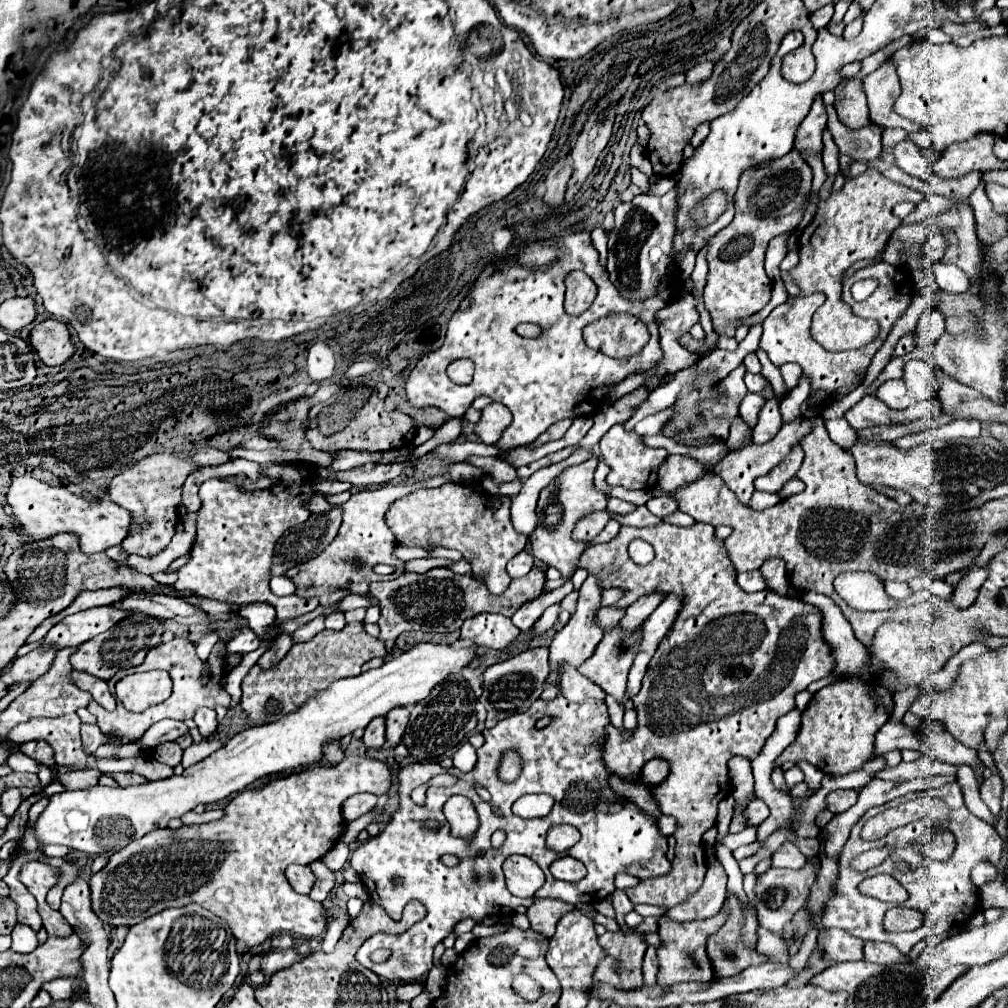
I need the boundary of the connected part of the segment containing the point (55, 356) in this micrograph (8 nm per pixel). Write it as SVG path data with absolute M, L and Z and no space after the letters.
M56 319L36 323L30 335L30 343L32 347L36 347L42 363L50 367L64 365L76 353L76 347L72 343L72 335L66 323L56 321Z

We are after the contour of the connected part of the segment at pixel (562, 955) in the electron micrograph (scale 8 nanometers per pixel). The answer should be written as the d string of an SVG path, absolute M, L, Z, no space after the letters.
M572 909L558 921L556 933L550 939L550 949L546 953L548 967L558 977L560 985L576 985L586 989L592 985L592 975L600 959L604 959L604 949L598 945L598 935L594 931L592 919L582 915L578 909Z

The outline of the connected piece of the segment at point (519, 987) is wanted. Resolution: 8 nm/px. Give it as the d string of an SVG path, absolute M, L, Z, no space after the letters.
M518 975L514 979L514 987L516 987L516 993L520 993L520 997L524 997L524 999L538 999L540 997L540 989L526 975Z

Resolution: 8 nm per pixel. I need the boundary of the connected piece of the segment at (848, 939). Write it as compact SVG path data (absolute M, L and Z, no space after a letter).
M824 929L818 945L824 949L826 957L832 961L862 961L864 959L864 953L862 953L864 941L838 929Z

